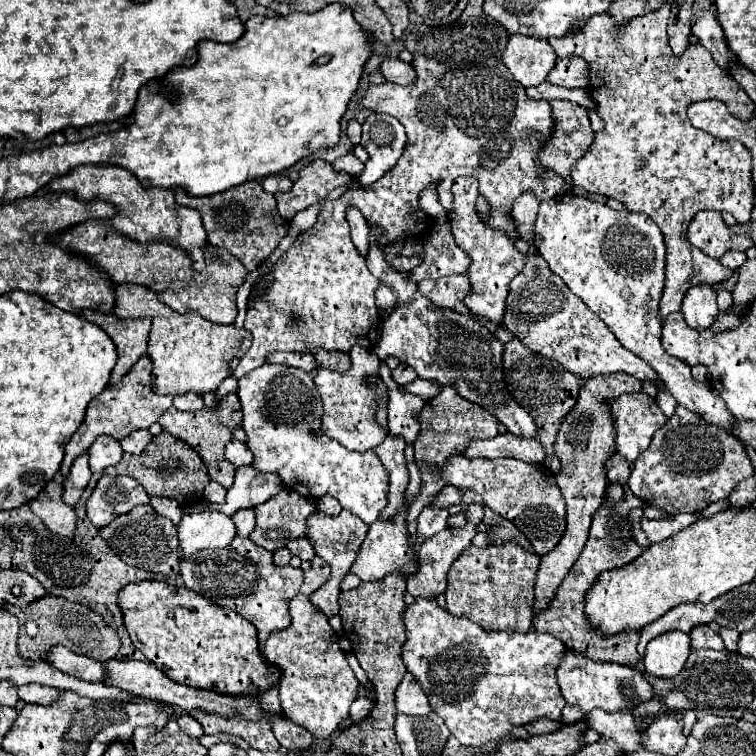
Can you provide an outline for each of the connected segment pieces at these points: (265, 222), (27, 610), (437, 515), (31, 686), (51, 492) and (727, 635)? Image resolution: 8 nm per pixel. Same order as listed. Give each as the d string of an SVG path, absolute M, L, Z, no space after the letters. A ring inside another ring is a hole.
M247 181L239 187L227 189L217 195L207 197L191 197L185 195L185 191L175 189L175 199L179 205L193 207L201 213L203 225L209 235L209 243L215 247L223 247L235 257L241 259L247 271L255 271L279 245L279 241L285 235L287 221L277 213L275 209L275 197L267 191L263 191L259 181Z
M45 595L23 609L15 607L15 605L5 605L5 609L9 609L9 613L13 613L19 619L21 629L19 629L17 645L19 645L19 655L25 659L31 659L31 661L43 659L43 651L47 651L47 647L57 647L57 645L63 645L79 655L87 655L97 661L113 659L119 651L119 637L117 637L115 629L107 627L107 623L103 623L103 617L99 613L91 611L89 607L67 601L63 597ZM27 621L35 621L39 625L39 633L35 637L29 637L25 633Z
M425 507L417 519L418 538L416 545L421 545L426 539L433 537L439 531L447 527L449 511L447 509L435 509L435 507Z
M27 683L23 687L19 687L19 699L23 699L25 703L39 703L39 705L49 705L53 703L63 691L55 689L55 687L45 687L45 685L37 685L37 683Z
M59 481L47 483L41 495L29 501L29 507L49 527L51 533L57 533L61 537L75 535L77 515L73 507L63 503L63 485Z
M723 627L723 629L719 631L719 635L723 637L727 651L737 651L737 643L739 643L739 633L735 633L733 629L725 629L725 627Z

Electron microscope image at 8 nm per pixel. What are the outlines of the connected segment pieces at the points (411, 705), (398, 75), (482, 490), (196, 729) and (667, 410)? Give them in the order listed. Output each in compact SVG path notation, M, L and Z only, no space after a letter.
M407 673L403 677L403 681L399 683L399 689L395 691L395 707L397 707L397 713L405 713L405 715L431 713L427 695L423 693L421 685L417 683L417 679L411 673Z
M385 59L379 67L381 75L397 85L411 85L415 81L415 69L399 59Z
M463 455L447 459L443 467L429 465L433 473L443 475L449 485L457 485L463 489L473 489L477 491L487 507L505 519L513 521L525 537L531 541L535 553L545 555L549 553L559 539L563 537L565 531L565 499L555 483L555 475L547 471L545 467L541 469L539 465L523 463L519 459L465 459Z
M179 711L179 715L175 717L177 719L177 723L179 723L179 727L189 735L189 737L193 737L193 739L201 739L203 735L205 735L205 731L203 731L203 727L189 715L189 713L185 713L185 711Z
M659 391L659 395L657 395L657 405L659 405L659 409L665 413L665 417L671 417L671 415L675 413L675 407L677 407L675 397L669 395L667 391Z

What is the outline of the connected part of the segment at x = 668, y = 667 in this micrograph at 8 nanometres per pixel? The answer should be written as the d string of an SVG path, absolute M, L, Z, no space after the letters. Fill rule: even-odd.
M667 631L649 641L643 665L653 677L675 677L691 653L691 639L683 631Z

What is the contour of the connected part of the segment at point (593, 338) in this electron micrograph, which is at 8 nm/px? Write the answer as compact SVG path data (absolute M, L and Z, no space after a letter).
M525 193L521 195L511 209L511 217L515 221L517 233L523 241L527 241L533 249L533 253L525 253L525 265L523 271L511 281L509 297L507 297L507 311L503 317L503 327L511 331L519 341L529 347L535 353L541 353L557 363L561 363L567 371L581 375L581 377L595 377L601 373L617 373L625 371L639 381L653 379L659 389L665 389L663 383L657 379L657 373L637 355L621 347L617 337L609 331L609 327L587 309L587 305L569 291L569 287L555 275L547 261L541 257L539 249L535 247L533 231L535 231L535 215L537 215L539 201Z

